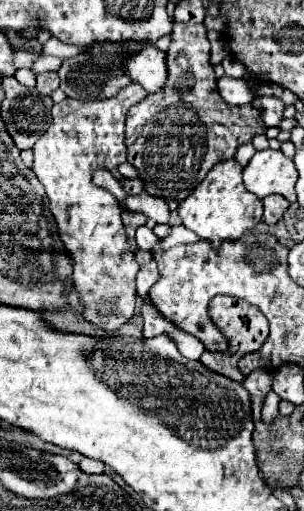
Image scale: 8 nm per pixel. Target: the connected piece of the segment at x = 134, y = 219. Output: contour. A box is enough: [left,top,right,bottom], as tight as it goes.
[123,211,147,245]

